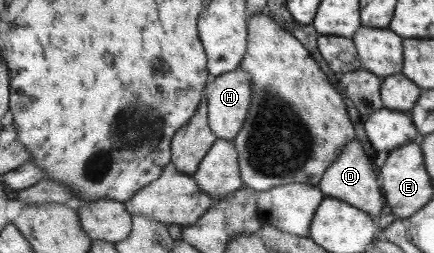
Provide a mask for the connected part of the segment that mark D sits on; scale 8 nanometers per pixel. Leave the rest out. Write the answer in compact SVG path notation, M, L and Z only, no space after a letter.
M353 140L345 146L339 158L326 170L319 188L326 197L342 199L343 202L348 202L351 206L366 211L371 218L376 218L376 220L385 206L383 192L377 186L377 176L375 176L371 164L369 164L369 160L367 160L367 156L357 140Z

